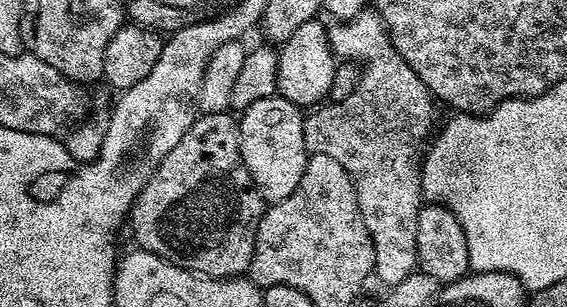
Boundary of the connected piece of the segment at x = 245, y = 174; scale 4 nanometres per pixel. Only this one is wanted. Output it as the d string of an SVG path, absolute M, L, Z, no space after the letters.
M211 112L209 114L198 114L194 118L193 124L179 137L179 143L163 161L157 164L153 170L153 176L143 185L143 189L137 194L137 199L133 203L131 212L131 223L133 219L133 235L137 238L136 246L143 251L149 251L176 267L182 267L185 271L192 271L198 275L206 276L210 279L227 279L230 277L241 277L246 274L251 265L251 257L255 249L255 233L257 232L257 222L261 220L262 213L267 206L266 200L262 199L260 193L253 188L249 181L249 171L245 167L245 162L241 156L241 129L238 120L232 114L221 112Z

